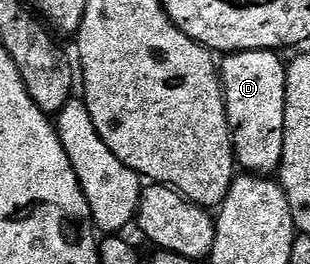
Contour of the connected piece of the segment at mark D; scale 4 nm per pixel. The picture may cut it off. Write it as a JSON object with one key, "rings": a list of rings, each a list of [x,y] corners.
{"rings":[[[241,49],[238,53],[228,53],[218,66],[219,79],[223,82],[223,102],[227,108],[227,126],[231,129],[231,146],[235,149],[235,160],[240,170],[251,175],[278,174],[279,165],[283,161],[285,151],[285,91],[287,90],[287,65],[278,52],[270,49]]]}

